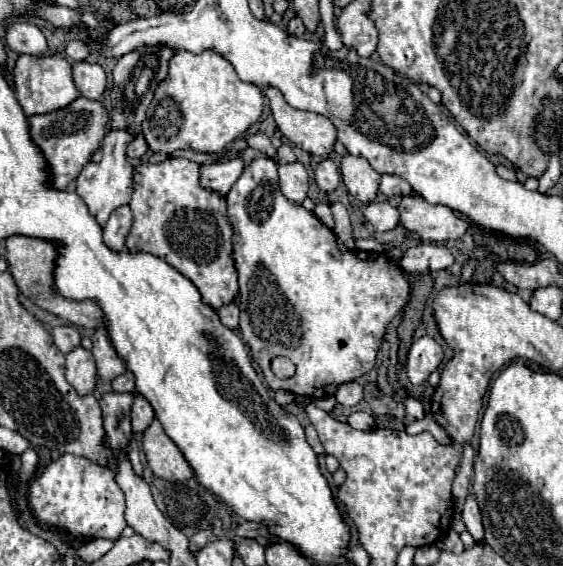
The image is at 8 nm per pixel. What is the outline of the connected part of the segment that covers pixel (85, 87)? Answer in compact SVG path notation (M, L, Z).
M75 62L71 64L71 72L77 90L89 100L99 100L105 92L105 70L99 64Z

